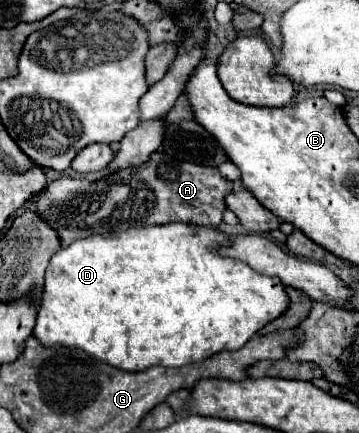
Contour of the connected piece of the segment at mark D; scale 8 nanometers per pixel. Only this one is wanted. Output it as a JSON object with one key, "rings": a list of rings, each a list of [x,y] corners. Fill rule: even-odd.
{"rings":[[[168,223],[168,225],[152,225],[152,227],[134,227],[128,231],[110,231],[110,233],[96,233],[86,239],[76,239],[68,247],[62,247],[58,253],[54,253],[48,269],[46,269],[46,283],[42,293],[42,303],[36,317],[34,337],[42,345],[68,345],[72,349],[84,349],[84,353],[96,357],[98,361],[104,361],[108,365],[114,365],[122,371],[142,371],[152,365],[164,365],[164,367],[178,367],[188,365],[192,361],[204,361],[206,357],[224,351],[224,349],[240,349],[254,333],[258,333],[268,321],[282,315],[288,307],[288,295],[284,293],[284,285],[278,277],[266,277],[250,269],[242,261],[234,261],[230,257],[220,257],[212,247],[218,241],[218,235],[222,235],[218,229],[212,227],[198,227],[188,223]]]}

